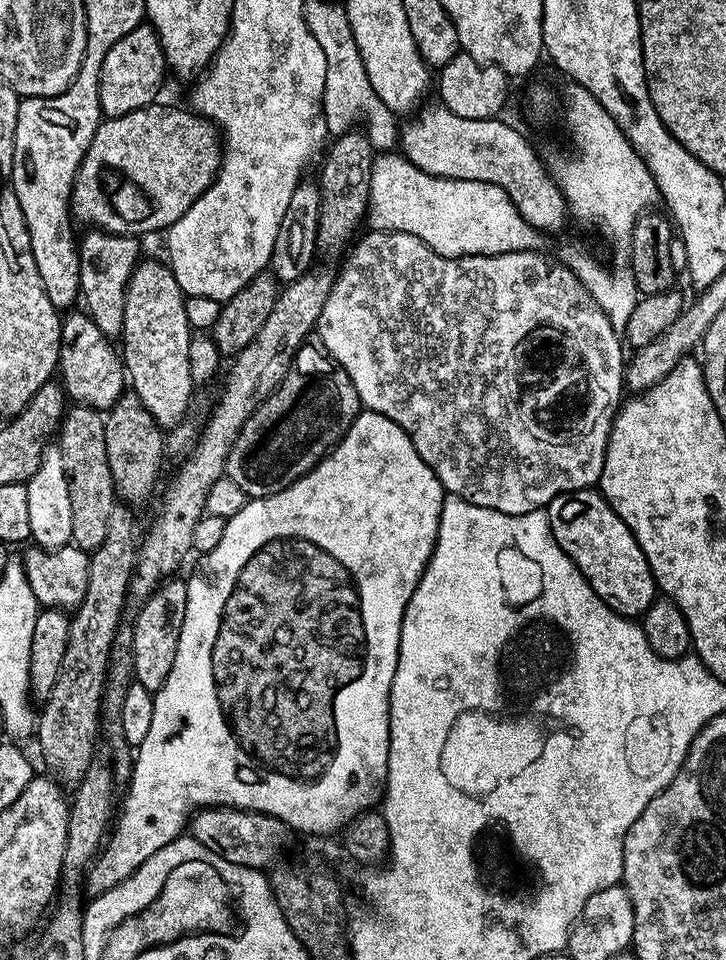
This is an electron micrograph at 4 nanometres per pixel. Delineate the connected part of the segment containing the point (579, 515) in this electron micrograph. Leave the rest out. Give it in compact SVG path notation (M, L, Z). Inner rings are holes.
M595 487L579 488L555 496L546 506L546 511L558 546L562 546L565 554L578 566L586 582L590 582L594 594L598 594L598 598L602 598L602 602L606 602L606 606L610 606L610 610L614 610L619 616L643 617L645 610L658 598L656 579L652 577L646 554L642 554L642 546L638 546L626 522L622 522L622 518L618 518L616 511L608 505L608 499Z

